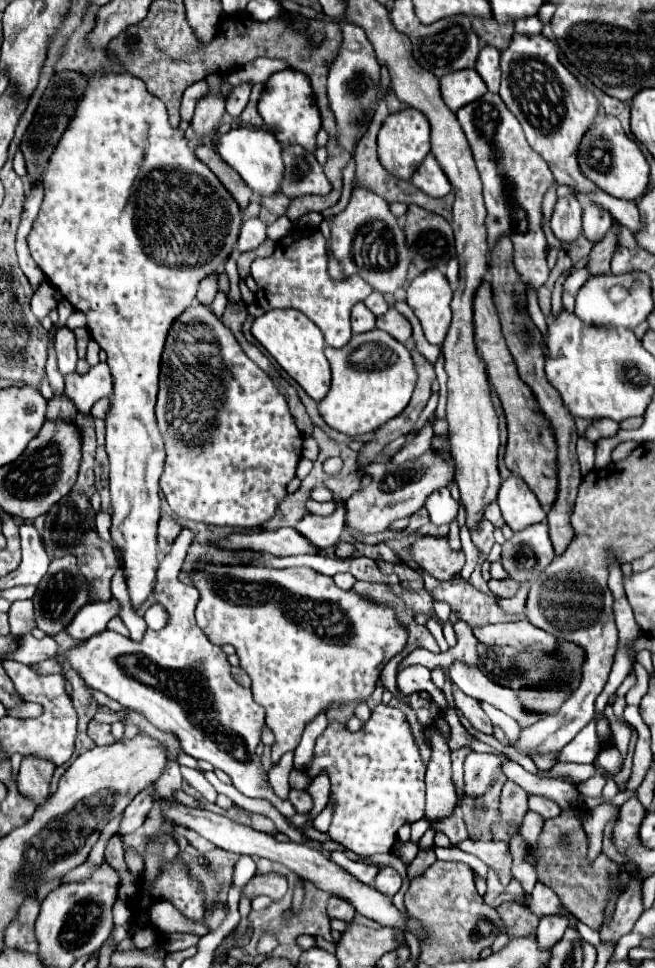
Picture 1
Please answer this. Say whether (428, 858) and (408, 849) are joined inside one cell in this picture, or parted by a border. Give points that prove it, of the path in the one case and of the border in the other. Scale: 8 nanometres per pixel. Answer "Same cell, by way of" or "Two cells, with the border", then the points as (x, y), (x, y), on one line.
Two cells, with the border (407, 866), (410, 865), (410, 863), (412, 863), (412, 861), (416, 858), (416, 855), (419, 853), (419, 850)

